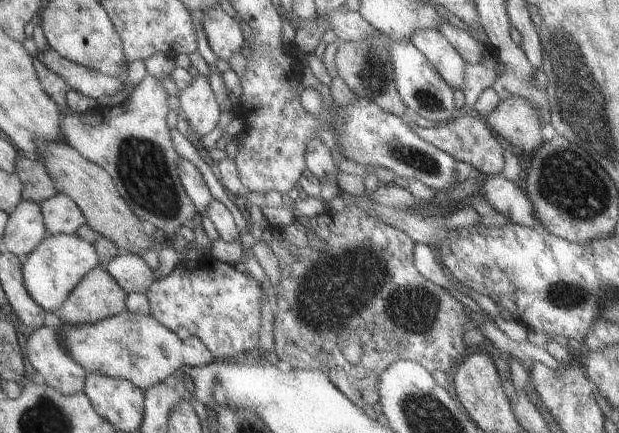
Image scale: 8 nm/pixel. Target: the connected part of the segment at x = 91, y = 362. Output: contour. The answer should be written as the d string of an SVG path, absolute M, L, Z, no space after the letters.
M126 309L93 324L62 326L58 323L58 327L63 345L88 374L124 378L143 390L164 381L185 363L181 350L183 341L151 315L135 314Z

